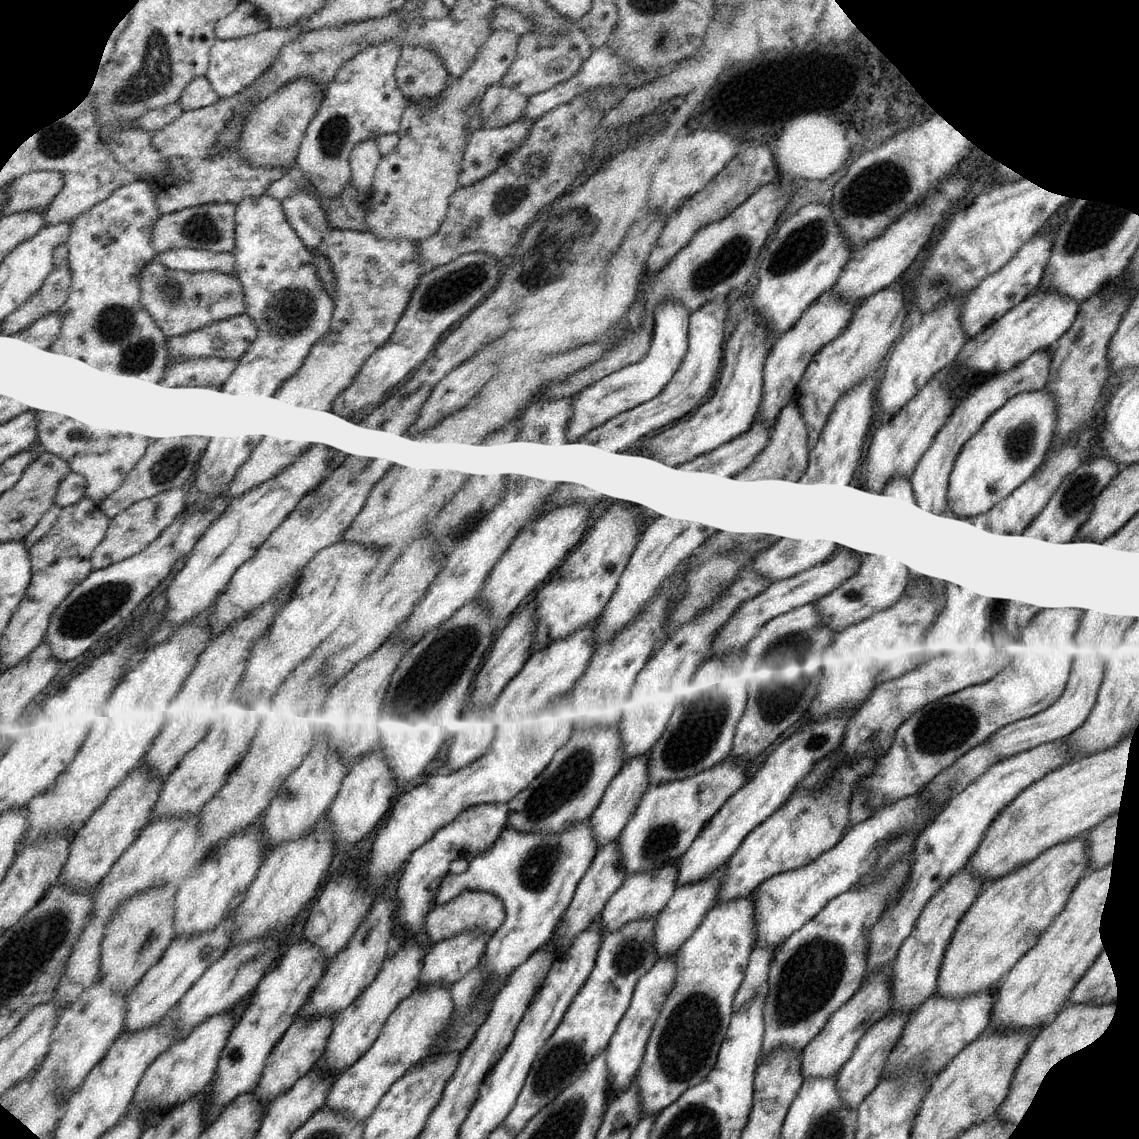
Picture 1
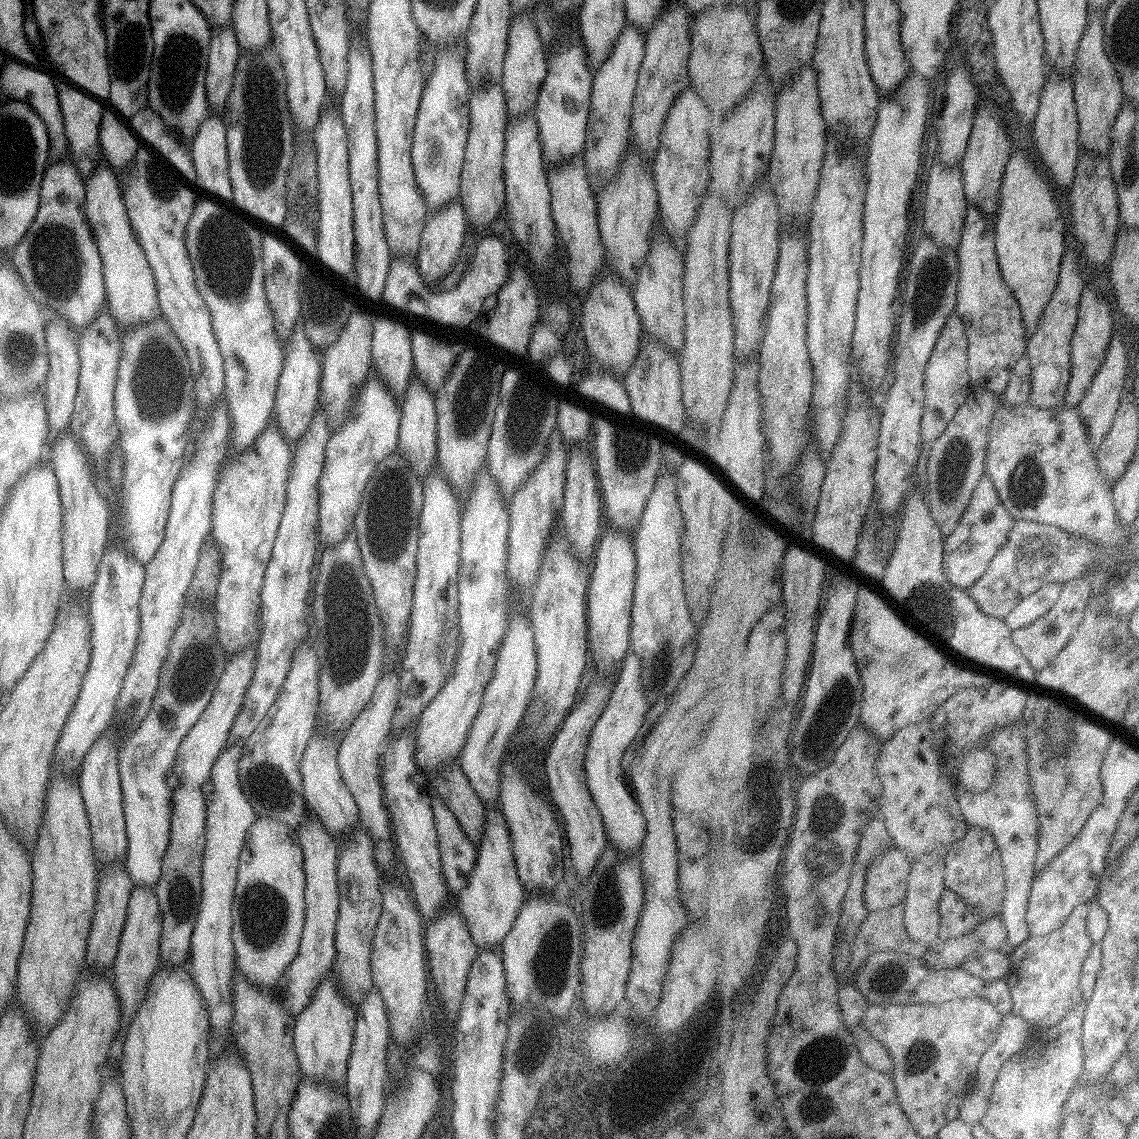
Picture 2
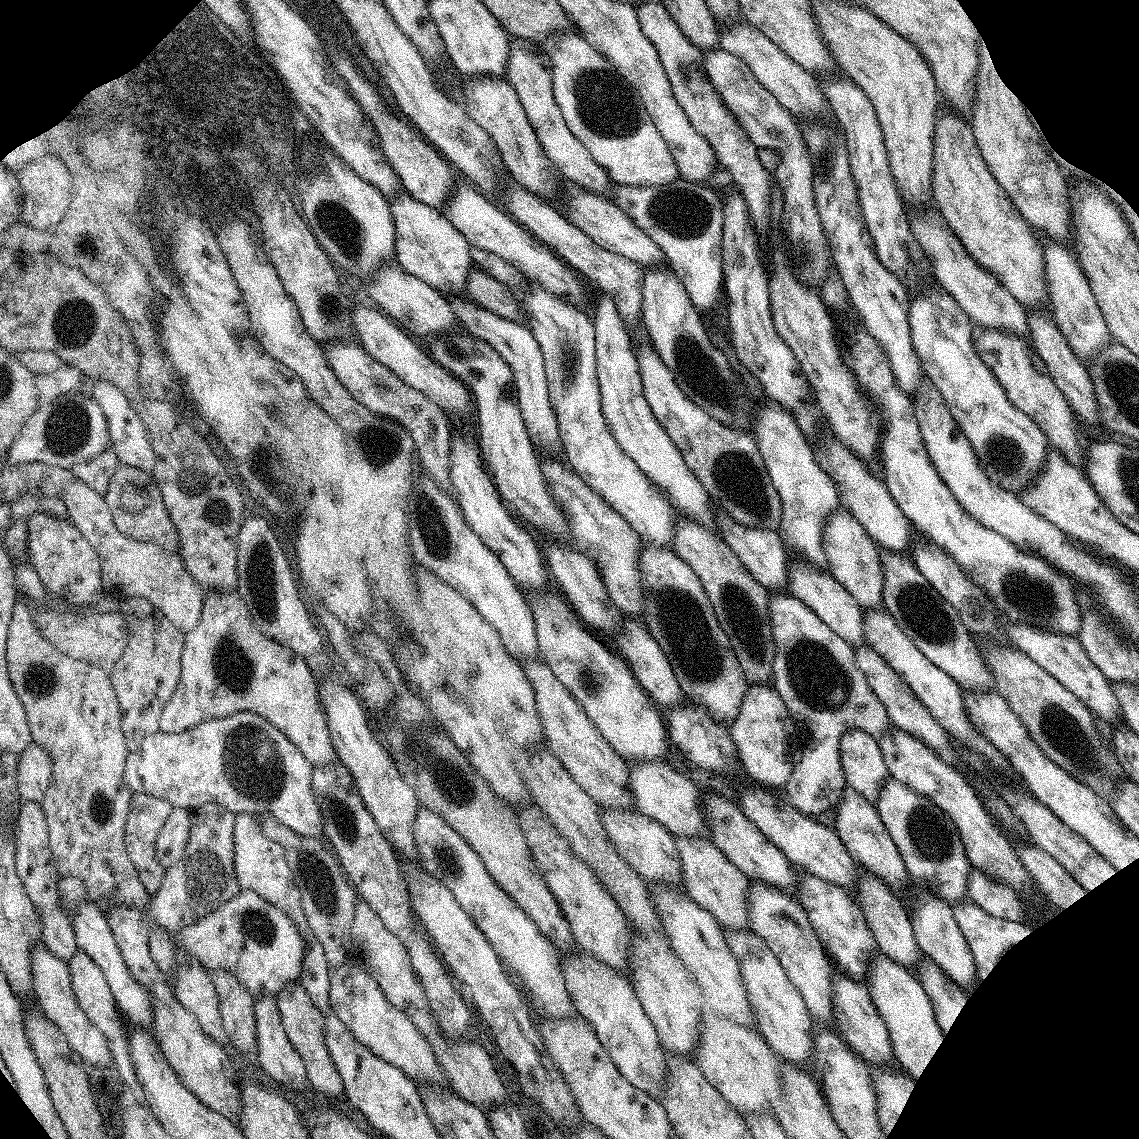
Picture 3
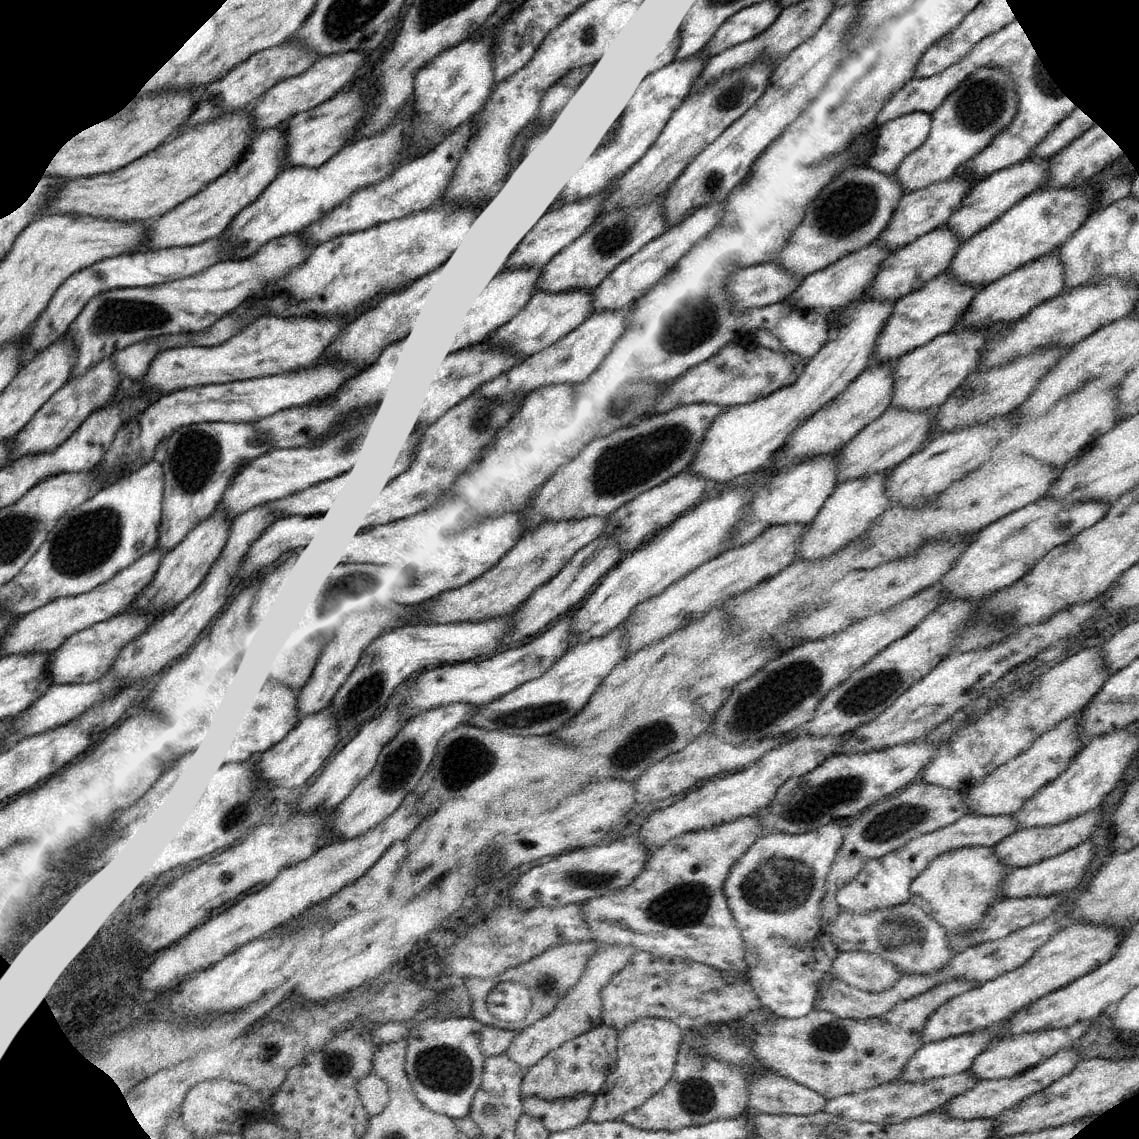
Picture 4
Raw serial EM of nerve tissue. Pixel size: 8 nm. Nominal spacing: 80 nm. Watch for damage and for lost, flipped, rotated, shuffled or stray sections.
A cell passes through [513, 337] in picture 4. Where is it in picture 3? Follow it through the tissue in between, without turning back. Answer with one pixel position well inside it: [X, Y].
[854, 560]

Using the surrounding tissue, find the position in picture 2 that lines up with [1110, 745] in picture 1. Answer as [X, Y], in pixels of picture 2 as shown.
[46, 758]

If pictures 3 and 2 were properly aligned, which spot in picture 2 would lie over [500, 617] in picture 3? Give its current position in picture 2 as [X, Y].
[662, 558]

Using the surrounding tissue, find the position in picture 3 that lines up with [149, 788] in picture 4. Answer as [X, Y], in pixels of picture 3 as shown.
[340, 154]

